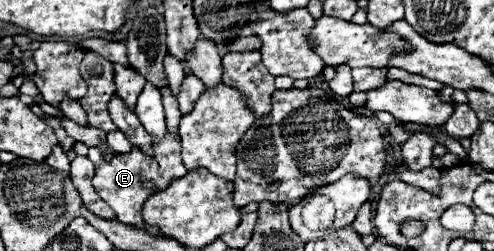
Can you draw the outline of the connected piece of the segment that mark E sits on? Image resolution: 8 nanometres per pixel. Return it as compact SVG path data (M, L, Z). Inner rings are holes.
M167 132L163 140L153 140L153 156L147 156L145 152L139 152L135 146L131 148L131 152L127 154L115 154L109 162L103 160L97 168L95 164L95 178L93 178L93 186L97 190L97 194L113 208L115 216L119 222L123 224L133 224L137 228L143 228L143 230L157 230L157 228L151 228L143 222L141 218L141 206L143 202L157 190L163 190L169 186L169 182L173 178L179 178L179 176L185 176L187 168L181 160L181 144L179 144L179 136L177 134L171 134ZM145 182L153 182L155 188L149 190L145 188Z

